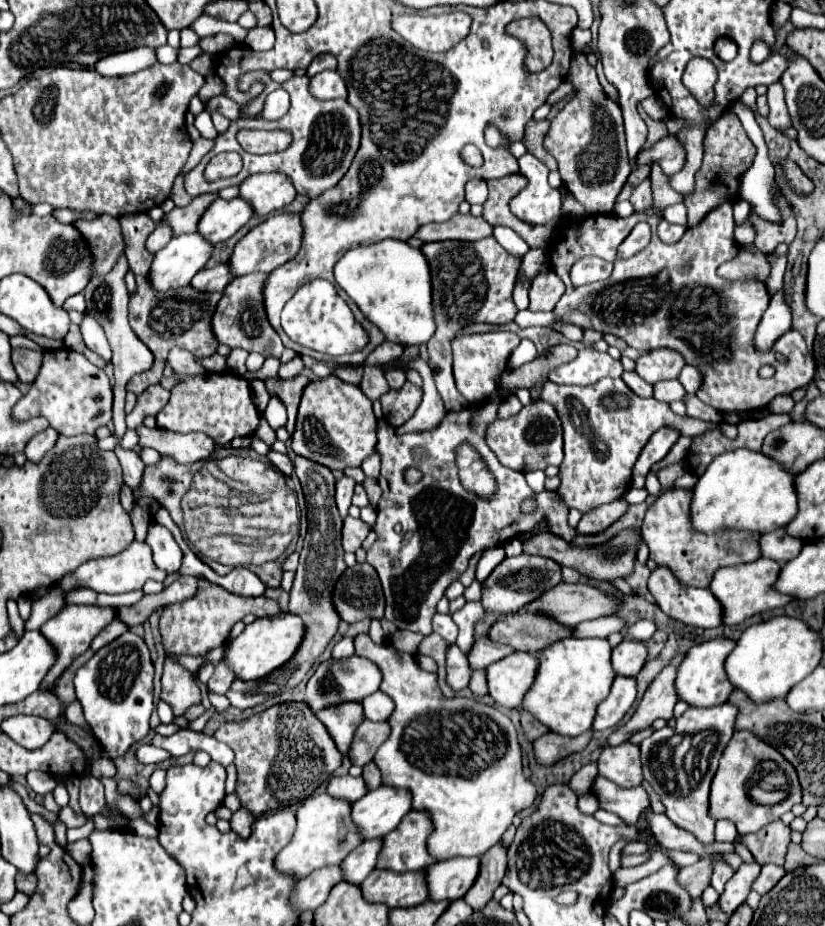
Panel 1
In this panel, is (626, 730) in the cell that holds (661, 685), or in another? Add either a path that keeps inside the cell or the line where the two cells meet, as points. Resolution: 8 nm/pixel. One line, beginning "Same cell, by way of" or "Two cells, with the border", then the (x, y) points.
Same cell, by way of (643, 709)

